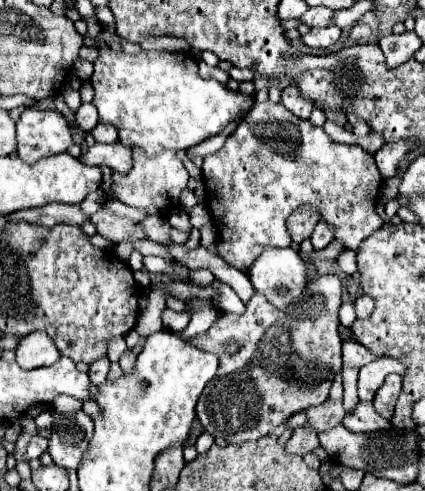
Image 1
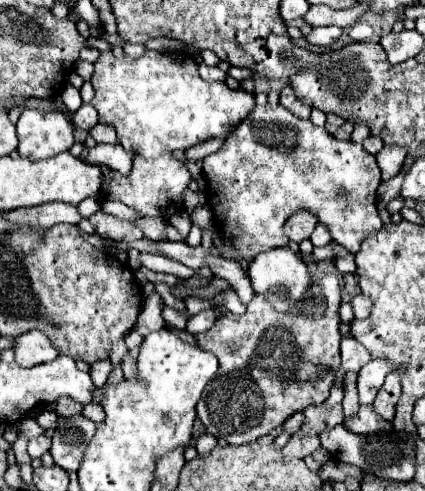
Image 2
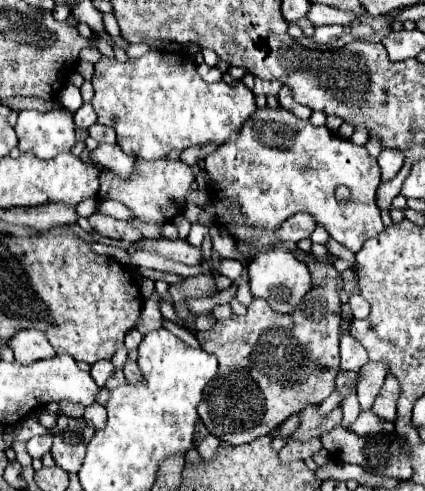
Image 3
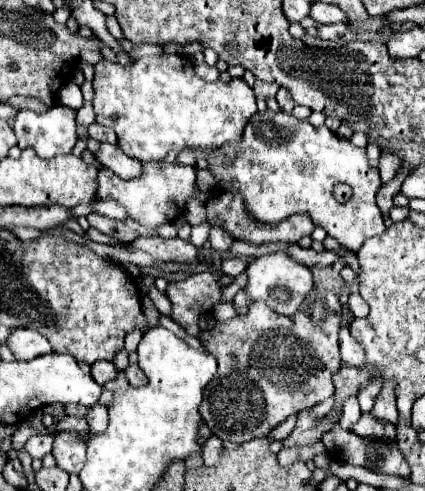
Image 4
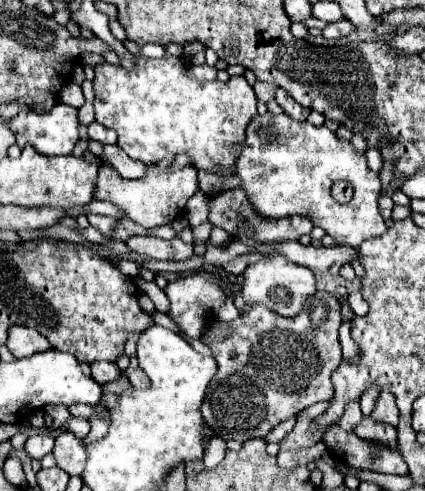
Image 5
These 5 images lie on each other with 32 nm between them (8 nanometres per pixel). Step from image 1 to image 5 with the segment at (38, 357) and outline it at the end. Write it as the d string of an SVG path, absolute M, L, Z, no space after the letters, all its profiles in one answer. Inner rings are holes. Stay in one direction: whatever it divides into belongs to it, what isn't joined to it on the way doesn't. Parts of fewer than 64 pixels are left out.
M12 326L6 346L16 358L28 358L34 356L36 352L46 352L52 348L40 332L26 326Z

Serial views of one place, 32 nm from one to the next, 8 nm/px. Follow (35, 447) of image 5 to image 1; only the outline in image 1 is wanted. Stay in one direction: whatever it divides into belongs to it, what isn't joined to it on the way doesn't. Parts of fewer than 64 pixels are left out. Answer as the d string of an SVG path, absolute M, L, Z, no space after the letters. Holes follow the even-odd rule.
M32 436L32 440L30 440L28 446L26 446L24 456L26 456L26 460L40 458L40 454L46 452L46 448L48 448L48 440L46 440L46 438L42 438L42 436Z

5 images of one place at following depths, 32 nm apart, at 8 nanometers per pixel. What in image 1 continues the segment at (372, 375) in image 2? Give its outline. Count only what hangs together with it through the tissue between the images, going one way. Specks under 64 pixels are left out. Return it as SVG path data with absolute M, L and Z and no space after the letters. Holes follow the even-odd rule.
M378 358L366 366L360 368L360 378L358 378L358 396L360 400L372 400L384 378L396 372L400 376L406 374L406 366L396 360L396 358Z

